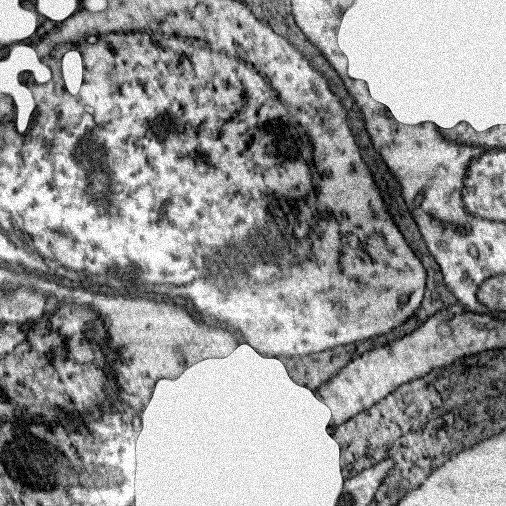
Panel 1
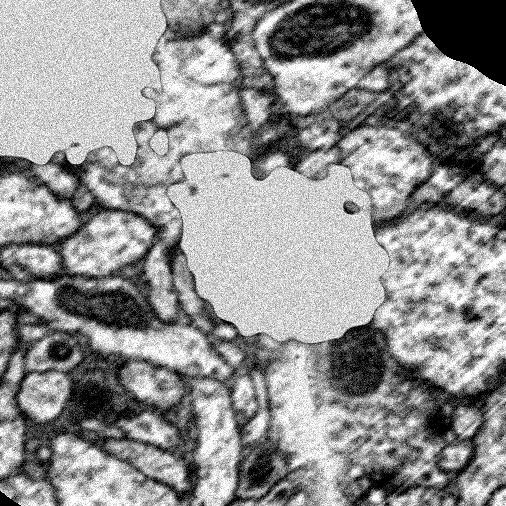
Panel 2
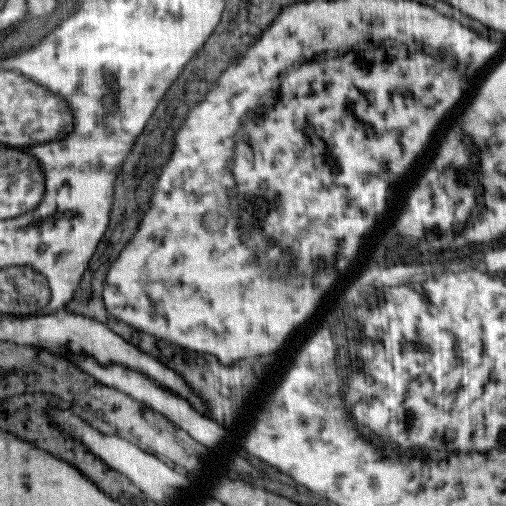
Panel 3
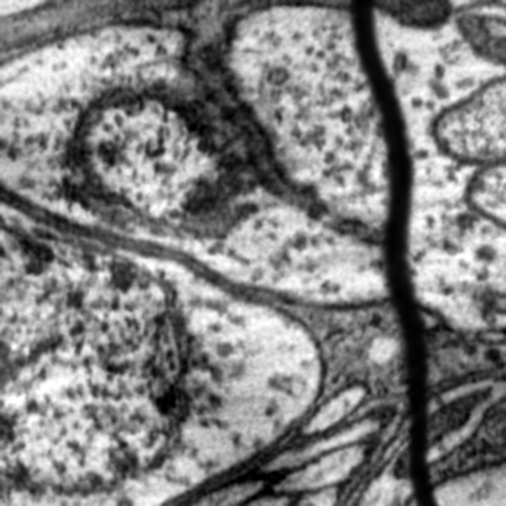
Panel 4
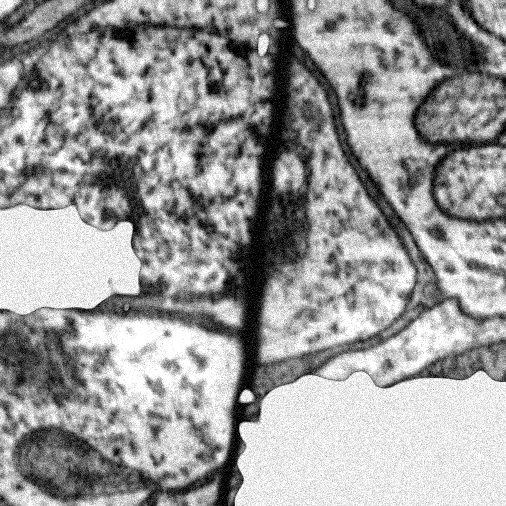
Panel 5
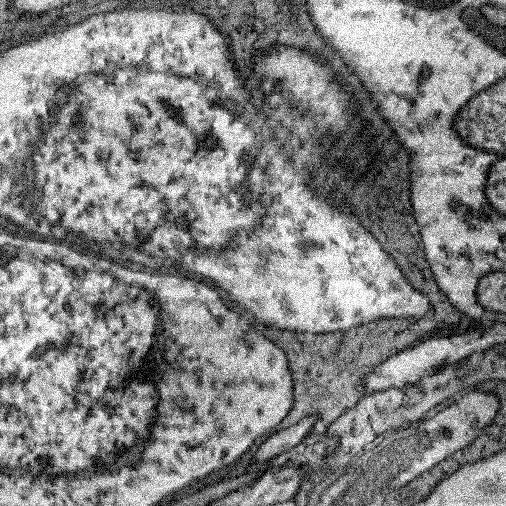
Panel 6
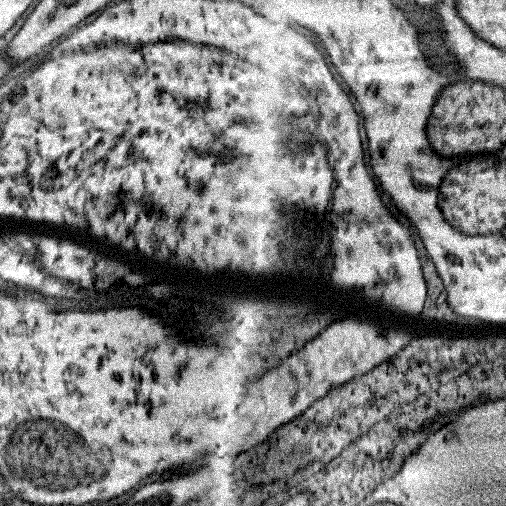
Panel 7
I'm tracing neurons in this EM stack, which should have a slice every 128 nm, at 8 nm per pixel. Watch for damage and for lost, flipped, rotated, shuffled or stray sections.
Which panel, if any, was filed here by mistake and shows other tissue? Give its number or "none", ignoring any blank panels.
2

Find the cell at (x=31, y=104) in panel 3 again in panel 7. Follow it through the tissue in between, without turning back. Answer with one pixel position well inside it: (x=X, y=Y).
(x=467, y=119)

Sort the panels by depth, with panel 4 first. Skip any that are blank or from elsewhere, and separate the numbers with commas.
4, 6, 3, 1, 5, 7

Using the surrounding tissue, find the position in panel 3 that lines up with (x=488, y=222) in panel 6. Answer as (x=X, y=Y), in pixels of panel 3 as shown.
(x=30, y=218)

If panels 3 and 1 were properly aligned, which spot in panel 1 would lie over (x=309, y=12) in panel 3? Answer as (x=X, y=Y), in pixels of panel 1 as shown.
(x=210, y=15)

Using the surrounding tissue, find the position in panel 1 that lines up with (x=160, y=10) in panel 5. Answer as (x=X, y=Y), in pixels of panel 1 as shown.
(x=139, y=8)

